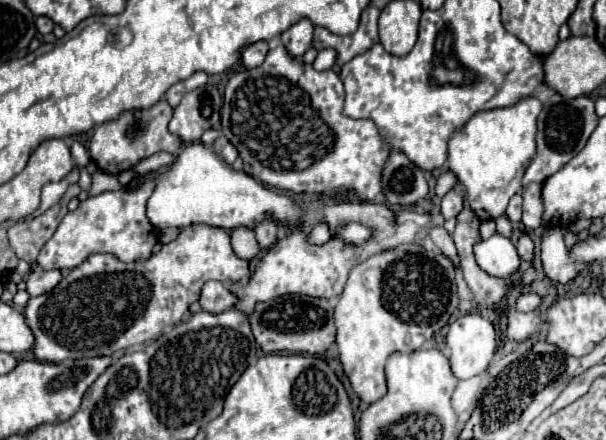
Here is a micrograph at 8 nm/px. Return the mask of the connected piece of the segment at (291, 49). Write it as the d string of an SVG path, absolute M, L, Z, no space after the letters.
M302 18L294 26L290 26L286 32L282 32L280 40L292 58L300 58L312 46L312 32L314 32L314 24Z

